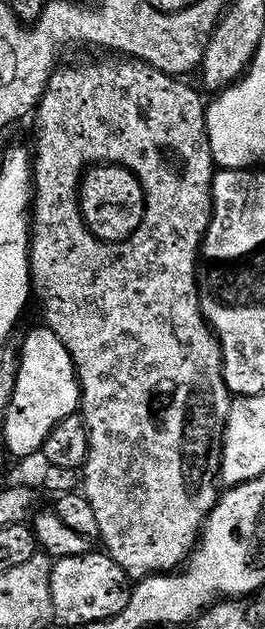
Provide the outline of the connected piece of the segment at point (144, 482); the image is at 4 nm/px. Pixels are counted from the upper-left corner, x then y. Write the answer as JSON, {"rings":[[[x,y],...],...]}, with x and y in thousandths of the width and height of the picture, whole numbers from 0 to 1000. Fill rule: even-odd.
{"rings":[[[491,92],[404,94],[419,95],[328,95],[317,102],[291,103],[287,108],[211,107],[208,113],[192,116],[192,121],[181,122],[177,134],[147,157],[147,165],[132,170],[125,180],[125,192],[132,191],[136,197],[132,242],[125,235],[125,246],[117,248],[117,291],[125,294],[125,304],[117,307],[117,329],[109,332],[109,399],[102,404],[102,418],[117,423],[113,463],[125,466],[128,475],[132,471],[147,475],[147,490],[162,494],[158,514],[185,525],[200,525],[200,531],[215,531],[215,537],[230,537],[230,550],[245,550],[245,556],[260,556],[260,569],[275,569],[283,593],[298,603],[294,653],[313,663],[317,677],[328,680],[328,727],[306,746],[306,781],[313,790],[336,798],[336,804],[351,804],[351,817],[366,824],[366,843],[374,844],[370,857],[377,860],[389,859],[392,866],[385,865],[385,870],[396,873],[404,882],[426,887],[426,893],[442,893],[442,900],[457,900],[457,906],[479,909],[483,917],[498,924],[513,924],[536,922],[547,916],[581,916],[589,909],[638,909],[672,905],[702,892],[706,886],[721,882],[721,874],[736,870],[751,849],[766,843],[766,831],[781,828],[781,819],[792,817],[796,806],[811,803],[811,797],[834,787],[834,776],[819,768],[826,763],[826,727],[842,704],[842,679],[872,650],[879,626],[857,618],[857,609],[842,599],[842,556],[826,548],[826,536],[811,533],[811,523],[785,515],[781,506],[766,499],[766,488],[751,485],[758,452],[743,444],[743,426],[736,432],[736,418],[747,417],[751,407],[758,413],[758,396],[774,388],[781,362],[796,356],[796,291],[819,272],[819,262],[796,243],[796,232],[781,218],[781,175],[774,159],[751,154],[755,141],[747,138],[740,138],[743,141],[717,140],[702,134],[709,130],[702,126],[623,118],[608,111],[562,105],[540,95],[502,95]],[[362,261],[449,261],[464,267],[483,267],[517,283],[517,289],[532,289],[532,302],[547,315],[547,340],[540,342],[540,351],[525,364],[479,382],[385,382],[381,378],[366,378],[328,364],[328,356],[313,350],[313,342],[298,332],[298,288],[313,285],[317,272]]]}

